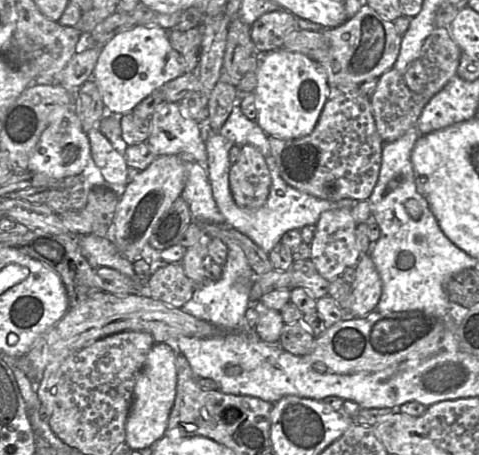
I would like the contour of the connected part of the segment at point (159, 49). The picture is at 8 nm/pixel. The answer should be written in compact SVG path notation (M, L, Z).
M137 25L131 30L117 34L102 48L93 70L93 80L97 84L106 109L110 113L127 114L154 90L184 73L183 57L172 47L167 30L161 27Z

